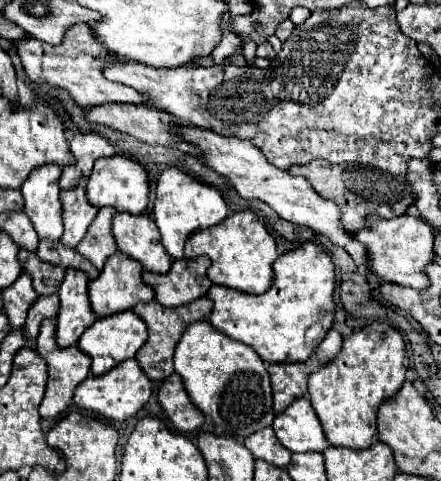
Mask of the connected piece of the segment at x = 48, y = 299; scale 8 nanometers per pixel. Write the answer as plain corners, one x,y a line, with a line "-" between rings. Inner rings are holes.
57,294
39,296
37,302
29,308
29,316
25,322
25,338
35,340
39,334
39,326
43,320
53,320
57,316

